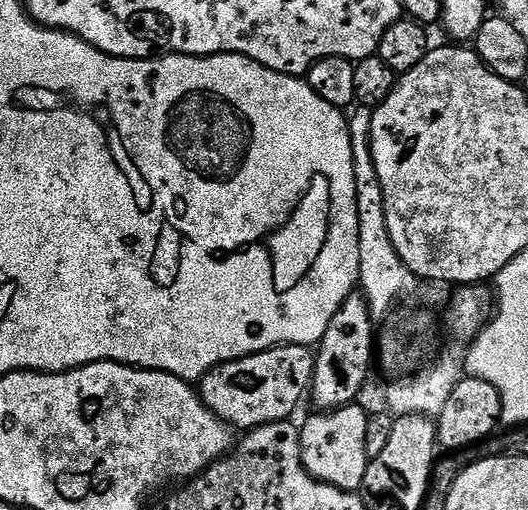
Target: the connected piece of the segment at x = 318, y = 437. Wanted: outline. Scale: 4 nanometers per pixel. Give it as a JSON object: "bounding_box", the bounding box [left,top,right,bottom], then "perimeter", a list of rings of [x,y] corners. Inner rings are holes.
{"bounding_box":[300,404,368,491],"perimeter":[[[361,404],[345,405],[342,409],[315,412],[315,417],[310,417],[300,425],[300,447],[302,448],[302,462],[304,467],[318,481],[328,483],[337,489],[358,491],[364,483],[367,456],[364,447],[364,431],[368,431],[368,413],[361,409]]]}

